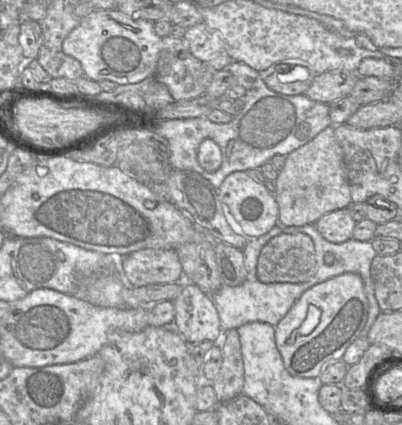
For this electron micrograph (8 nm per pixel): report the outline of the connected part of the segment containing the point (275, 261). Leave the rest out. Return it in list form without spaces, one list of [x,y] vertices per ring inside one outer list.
[[[304,233],[280,234],[261,249],[257,277],[263,283],[301,283],[316,273],[313,240]]]

